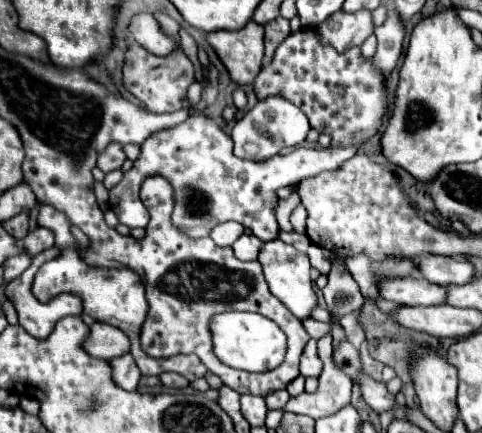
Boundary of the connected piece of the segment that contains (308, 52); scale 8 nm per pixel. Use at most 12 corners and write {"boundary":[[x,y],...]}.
{"boundary":[[290,34],[254,92],[284,94],[338,146],[386,116],[386,84],[360,50]]}

